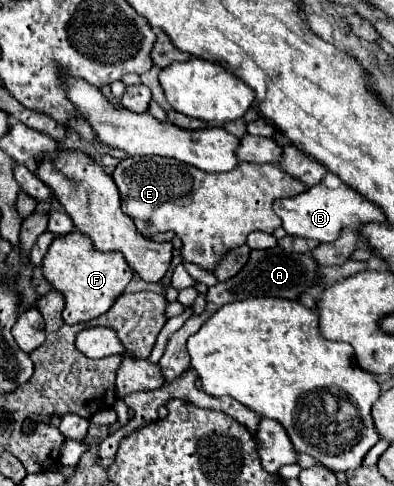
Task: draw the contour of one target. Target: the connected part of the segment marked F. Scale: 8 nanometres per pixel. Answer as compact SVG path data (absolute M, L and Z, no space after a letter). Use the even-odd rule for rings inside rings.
M74 231L68 235L58 235L44 261L42 261L44 279L52 285L52 289L64 295L64 311L62 319L68 325L88 323L110 309L118 295L122 295L124 287L132 279L132 269L124 261L122 253L102 253L98 251L86 233Z

